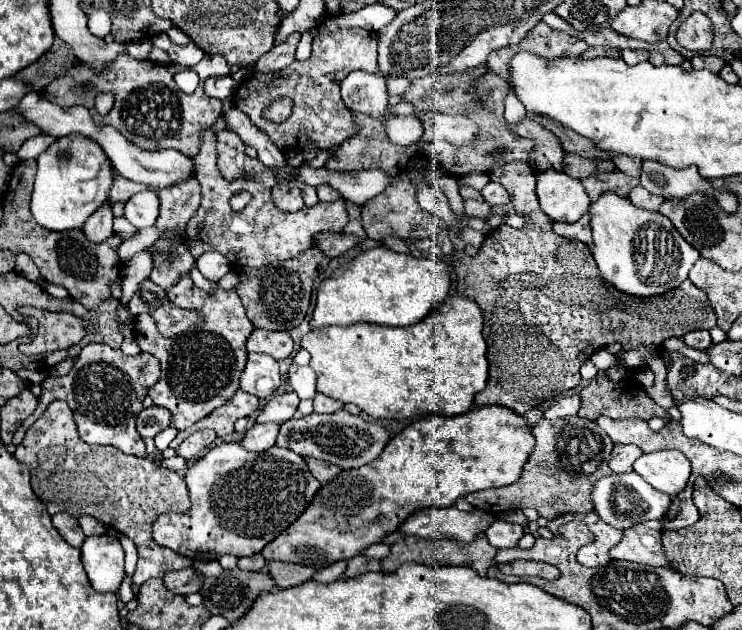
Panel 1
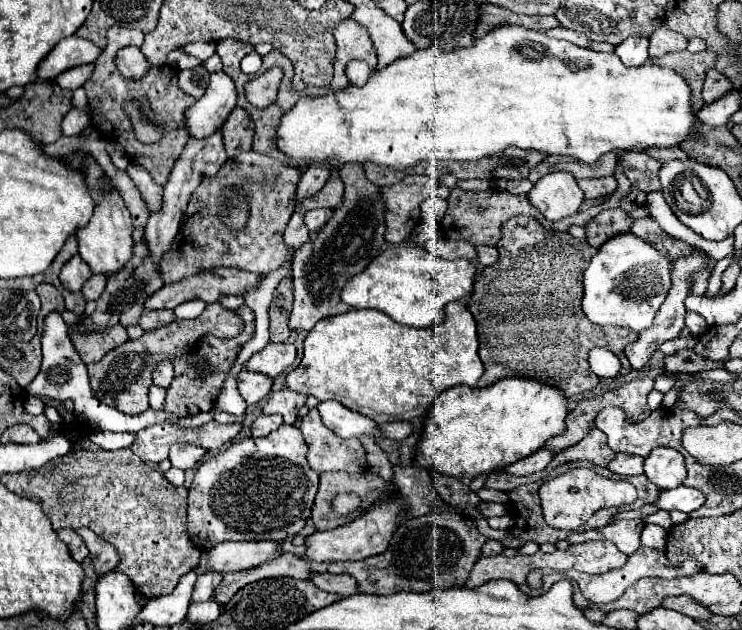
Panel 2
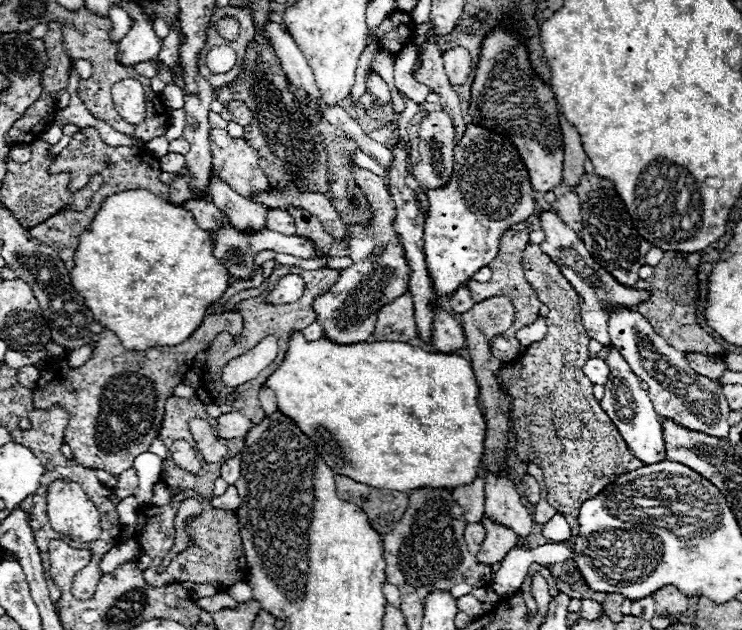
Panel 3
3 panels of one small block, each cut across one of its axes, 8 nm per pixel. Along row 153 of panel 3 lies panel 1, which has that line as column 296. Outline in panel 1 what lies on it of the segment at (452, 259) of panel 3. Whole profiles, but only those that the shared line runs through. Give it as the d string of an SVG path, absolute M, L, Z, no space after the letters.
M220 444L208 450L196 464L188 468L188 490L192 508L184 514L166 512L154 520L152 536L160 546L166 546L192 560L218 560L224 554L254 556L286 530L310 504L320 482L310 474L306 462L296 452L272 446L264 452L246 452L240 444Z

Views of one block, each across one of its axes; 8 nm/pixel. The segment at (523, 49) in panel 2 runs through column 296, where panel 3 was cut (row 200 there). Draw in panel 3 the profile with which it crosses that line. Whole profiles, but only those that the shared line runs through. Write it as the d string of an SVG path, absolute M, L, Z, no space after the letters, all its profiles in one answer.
M124 190L106 196L90 228L80 234L74 252L72 284L96 322L118 334L128 350L146 350L184 342L202 324L206 308L226 292L230 276L214 258L208 232L194 224L190 212L160 200L148 190Z

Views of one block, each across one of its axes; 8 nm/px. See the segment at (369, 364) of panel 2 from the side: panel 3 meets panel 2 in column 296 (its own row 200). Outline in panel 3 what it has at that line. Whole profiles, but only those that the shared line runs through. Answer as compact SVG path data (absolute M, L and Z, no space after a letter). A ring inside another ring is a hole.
M350 162L352 176L362 188L368 206L372 210L372 220L368 224L350 224L348 226L348 256L352 258L352 266L340 270L338 282L334 282L318 300L314 300L312 308L316 312L316 322L324 328L324 338L336 344L358 344L366 342L376 324L378 308L386 306L388 300L402 296L410 288L410 268L404 258L404 248L400 244L400 236L394 232L394 202L390 198L388 186L380 176L372 174L366 168L360 168ZM376 266L376 268L374 268ZM366 280L366 284L362 284Z

